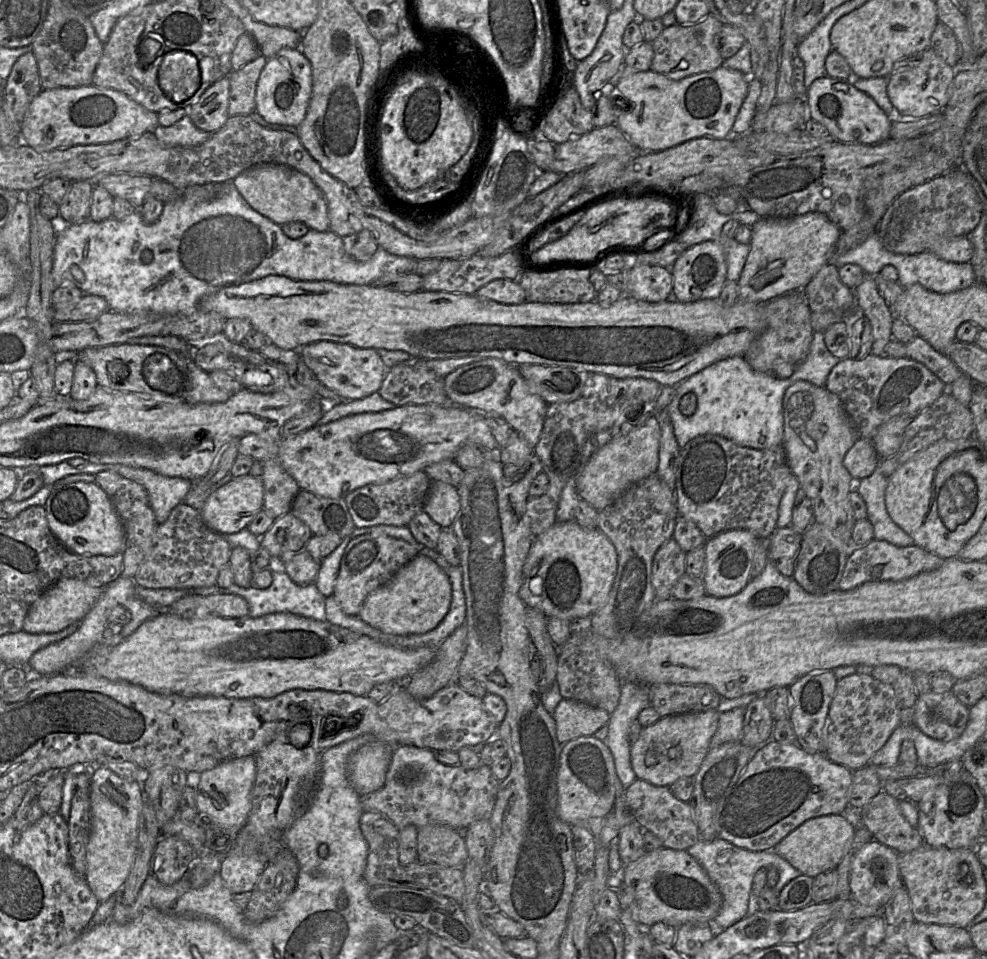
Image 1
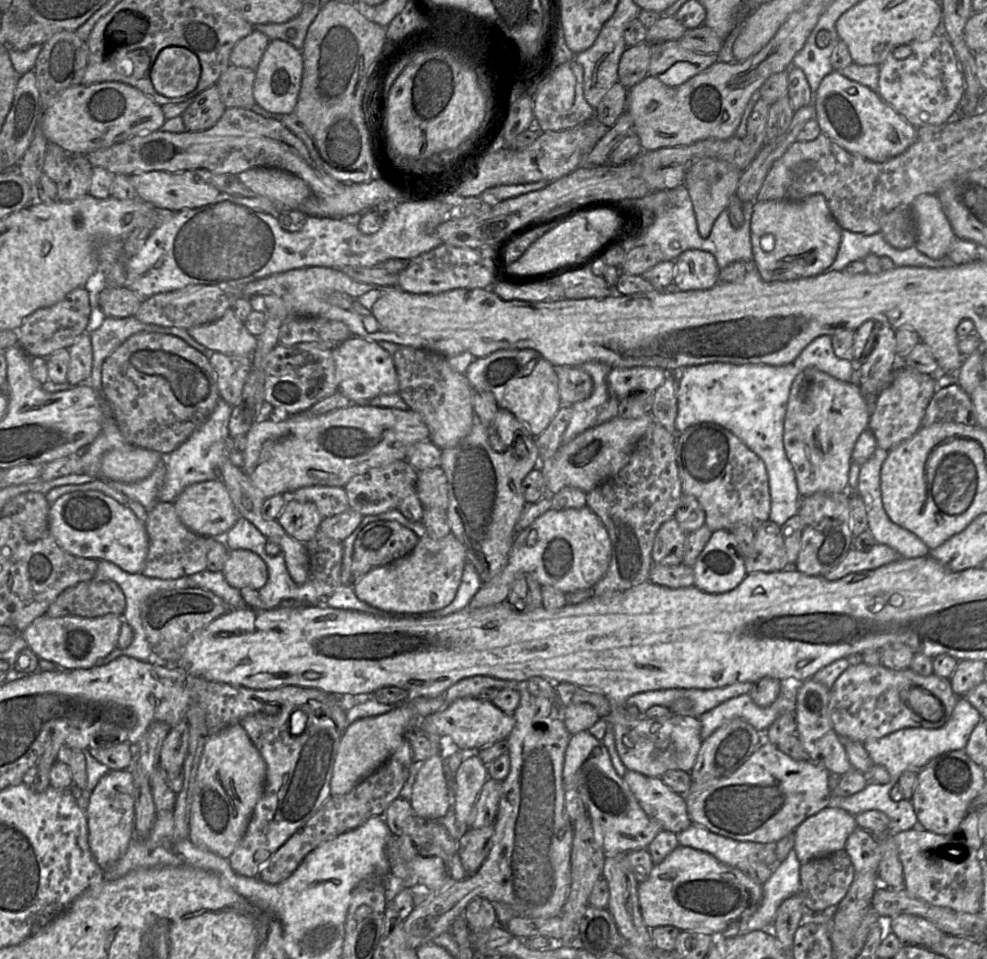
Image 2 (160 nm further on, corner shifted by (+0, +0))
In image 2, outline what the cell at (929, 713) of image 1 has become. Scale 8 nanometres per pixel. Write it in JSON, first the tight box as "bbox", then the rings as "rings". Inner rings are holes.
{"bbox":[829,663,959,743],"rings":[[[865,663],[849,665],[829,689],[829,716],[838,737],[847,737],[865,743],[884,737],[903,728],[937,729],[951,717],[959,697],[946,678],[935,674],[921,676],[911,669],[894,671],[883,665]],[[920,687],[936,697],[944,706],[944,716],[938,722],[922,718],[901,699],[901,692]]]}

